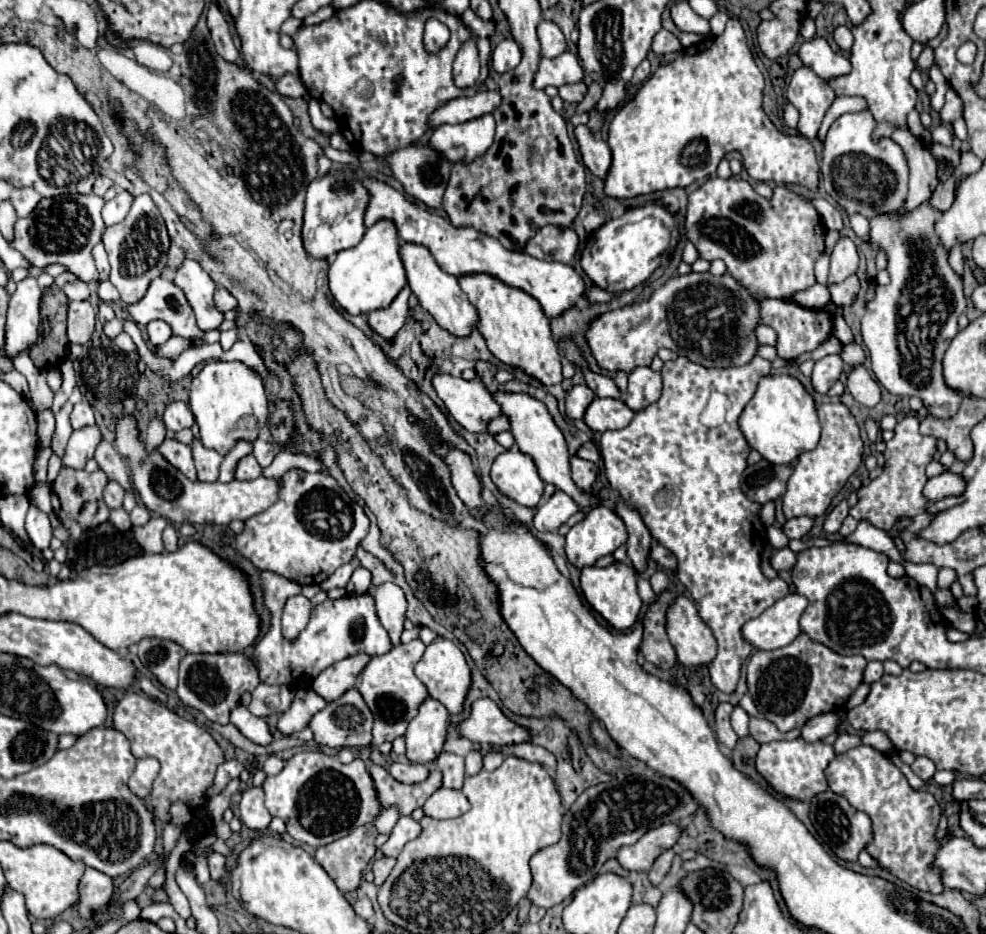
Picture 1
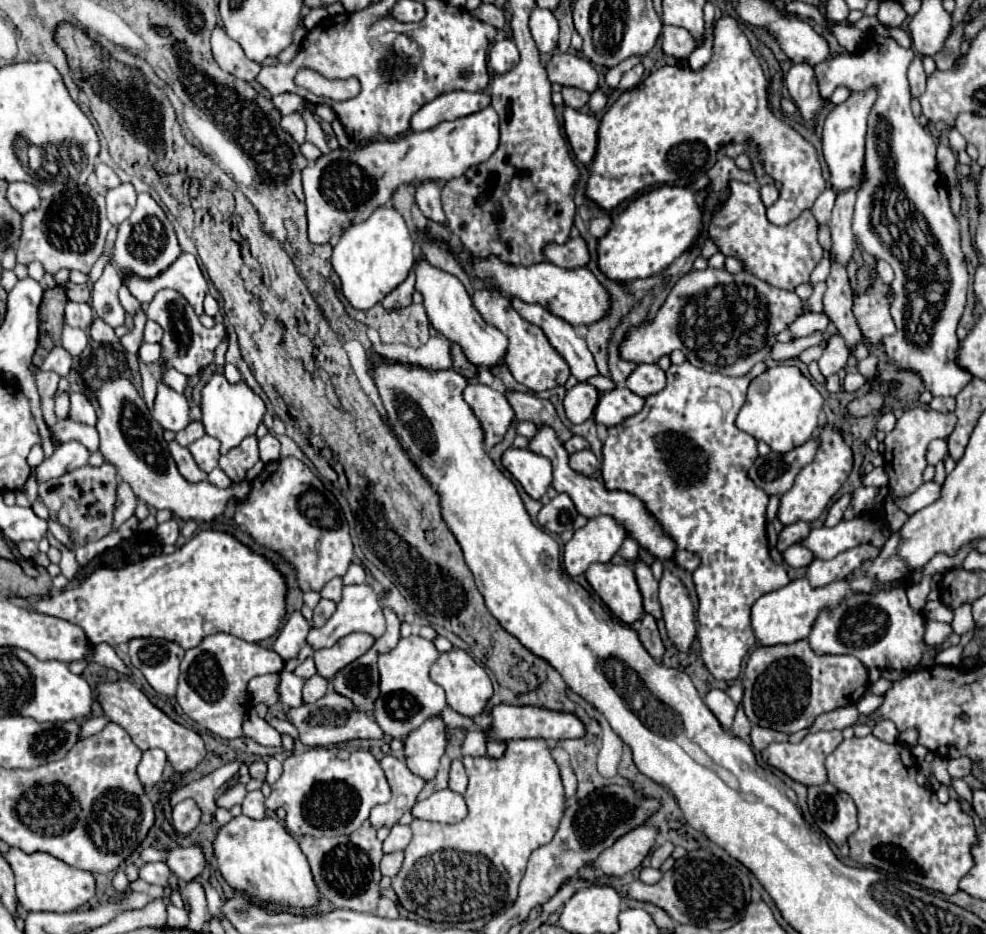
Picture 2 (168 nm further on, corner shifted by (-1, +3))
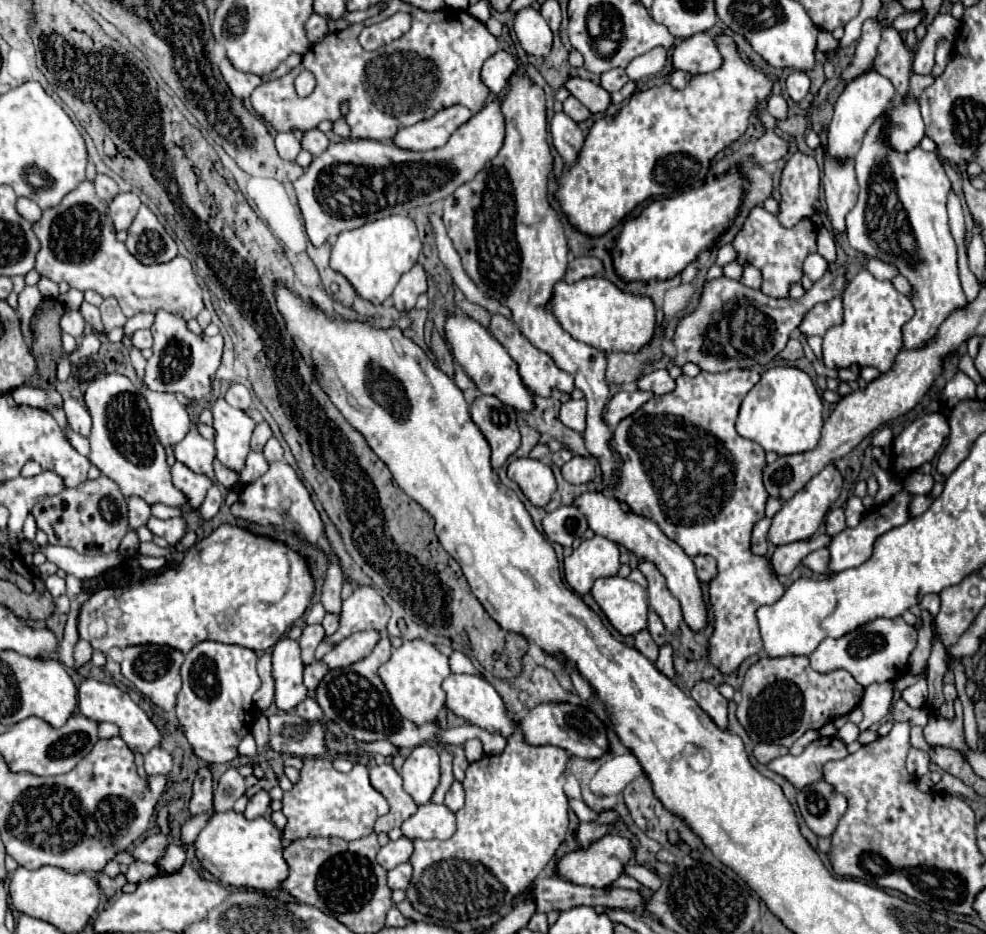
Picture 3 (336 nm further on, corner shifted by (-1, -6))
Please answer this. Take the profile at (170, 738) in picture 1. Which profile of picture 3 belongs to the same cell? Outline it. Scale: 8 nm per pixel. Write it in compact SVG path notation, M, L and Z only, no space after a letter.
M85 678L77 688L77 710L91 720L117 724L121 728L121 738L125 740L125 744L131 750L139 750L139 752L147 754L153 746L159 746L159 742L161 742L161 734L157 732L153 722L147 718L147 714L129 698L129 694L125 694L123 690L119 690L113 684L103 684L99 680Z

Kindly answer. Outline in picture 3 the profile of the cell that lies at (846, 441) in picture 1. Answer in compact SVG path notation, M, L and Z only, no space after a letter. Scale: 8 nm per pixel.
M833 464L825 466L817 476L813 476L805 484L805 488L801 488L793 498L789 498L783 504L783 508L773 516L773 524L767 532L767 540L775 546L783 546L783 544L799 542L799 540L809 540L817 532L817 528L823 524L829 506L837 500L837 496L841 492L841 484L843 484L841 472Z

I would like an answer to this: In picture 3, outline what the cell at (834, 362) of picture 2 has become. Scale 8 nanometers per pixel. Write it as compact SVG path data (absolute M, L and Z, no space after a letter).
M861 270L843 290L843 322L831 326L823 338L825 366L839 370L857 364L859 368L873 366L879 372L889 372L895 356L903 348L903 324L913 314L911 300L897 292L891 280L877 280L869 270Z

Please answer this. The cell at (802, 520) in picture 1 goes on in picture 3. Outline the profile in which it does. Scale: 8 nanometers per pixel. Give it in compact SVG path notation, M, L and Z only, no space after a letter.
M821 534L821 536L815 536L811 540L803 540L803 542L793 542L793 544L785 544L785 546L779 546L775 552L773 552L773 558L771 558L771 564L773 564L773 570L777 572L777 576L787 576L795 570L795 566L813 550L819 550L823 546L827 546L831 542L831 536L827 534Z

